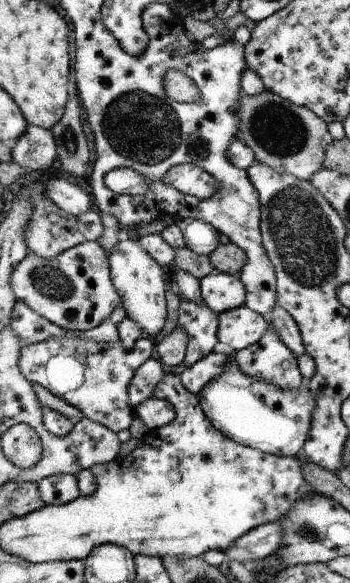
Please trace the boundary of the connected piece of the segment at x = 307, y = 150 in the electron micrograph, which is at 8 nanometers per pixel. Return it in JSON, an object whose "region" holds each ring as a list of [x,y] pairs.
{"region":[[[262,91],[256,97],[242,93],[236,115],[240,119],[238,134],[254,152],[256,161],[270,169],[308,181],[324,167],[325,154],[333,143],[327,123],[306,107],[298,107],[276,93]]]}

